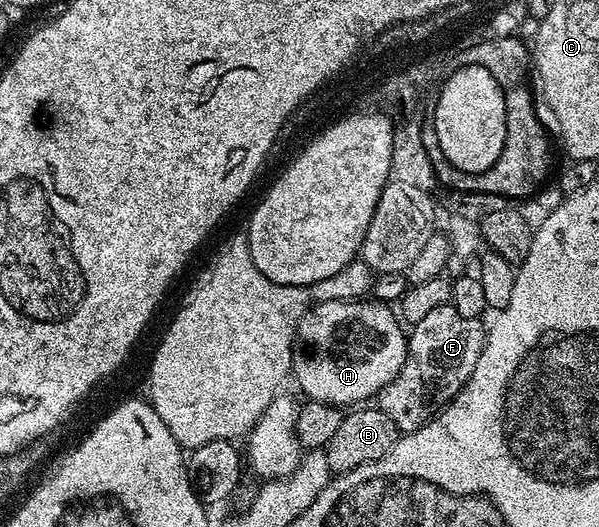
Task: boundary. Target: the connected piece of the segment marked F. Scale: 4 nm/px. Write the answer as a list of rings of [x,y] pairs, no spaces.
[[[450,303],[427,311],[427,315],[408,330],[409,346],[403,367],[375,398],[376,408],[391,415],[398,434],[414,433],[423,427],[465,386],[485,346],[487,329],[481,324],[482,318],[467,319],[467,315],[459,315]]]

